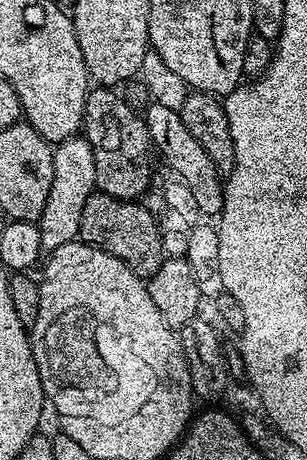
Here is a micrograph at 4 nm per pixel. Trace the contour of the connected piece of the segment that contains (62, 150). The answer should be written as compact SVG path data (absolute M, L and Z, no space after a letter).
M73 138L55 145L52 161L54 162L54 182L50 188L50 198L46 200L46 206L38 221L44 254L50 254L58 250L58 246L66 246L71 240L79 237L82 209L86 207L86 198L90 198L92 193L97 191L94 154L87 140Z

